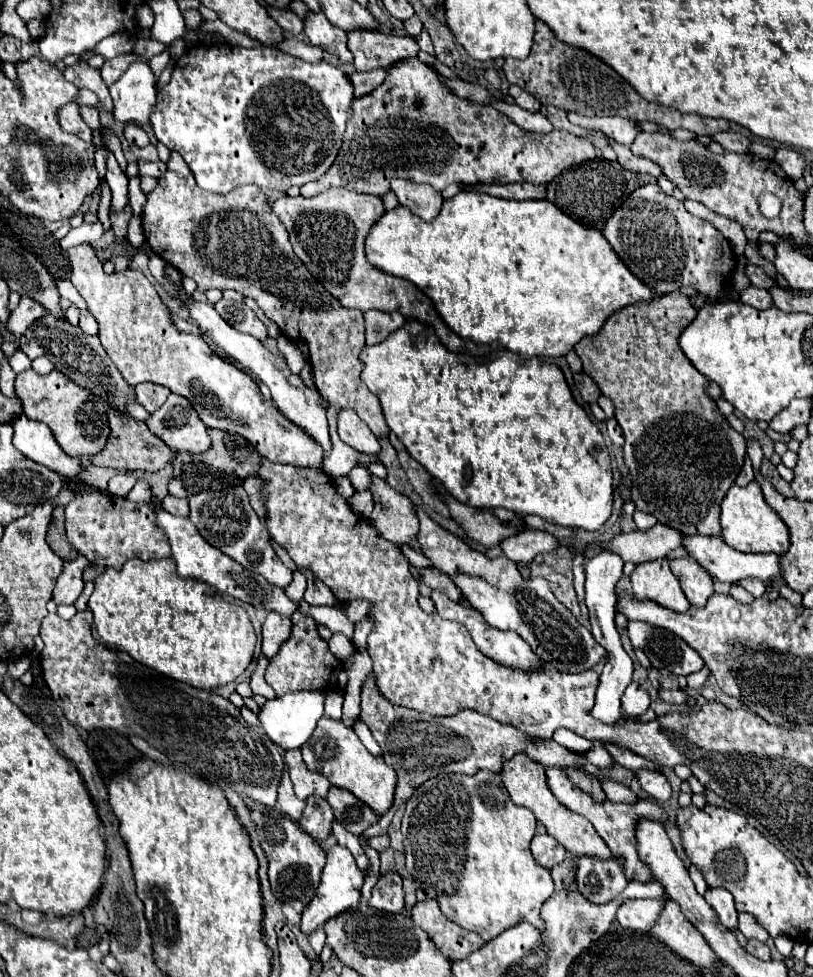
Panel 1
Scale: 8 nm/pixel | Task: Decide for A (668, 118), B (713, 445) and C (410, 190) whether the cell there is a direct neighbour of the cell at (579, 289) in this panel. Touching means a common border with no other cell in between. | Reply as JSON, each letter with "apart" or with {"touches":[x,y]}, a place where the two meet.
{"A":"apart","B":{"touches":[611,316]},"C":{"touches":[420,216]}}

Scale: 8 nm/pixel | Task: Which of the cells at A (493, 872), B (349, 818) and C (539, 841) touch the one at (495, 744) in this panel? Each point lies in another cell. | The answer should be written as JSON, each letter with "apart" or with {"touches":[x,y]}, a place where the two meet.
{"A":{"touches":[450,773]},"B":{"touches":[371,825]},"C":"apart"}

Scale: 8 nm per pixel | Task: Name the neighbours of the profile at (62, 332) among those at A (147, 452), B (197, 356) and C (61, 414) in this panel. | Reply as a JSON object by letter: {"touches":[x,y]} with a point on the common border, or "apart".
{"A":{"touches":[117,410]},"B":{"touches":[114,363]},"C":{"touches":[82,387]}}

